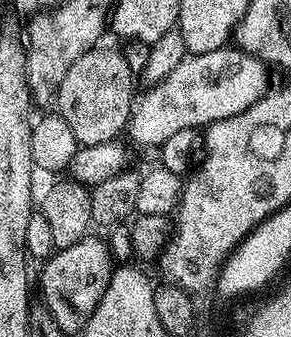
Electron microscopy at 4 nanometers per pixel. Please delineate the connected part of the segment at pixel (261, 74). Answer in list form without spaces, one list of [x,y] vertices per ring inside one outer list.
[[[225,45],[217,51],[201,55],[189,54],[173,72],[150,86],[152,88],[141,99],[139,96],[135,100],[132,116],[128,119],[126,135],[129,135],[140,147],[159,149],[167,138],[173,136],[174,133],[181,132],[182,129],[187,127],[204,129],[209,123],[217,123],[226,117],[234,117],[264,98],[269,90],[267,70],[269,71],[269,68],[264,60],[248,55],[232,45]]]

